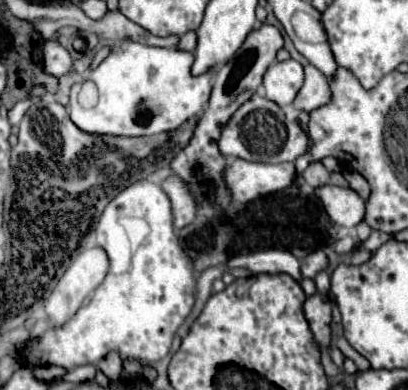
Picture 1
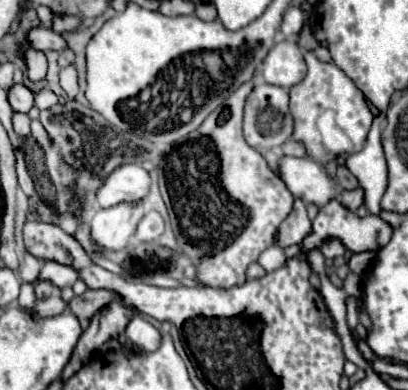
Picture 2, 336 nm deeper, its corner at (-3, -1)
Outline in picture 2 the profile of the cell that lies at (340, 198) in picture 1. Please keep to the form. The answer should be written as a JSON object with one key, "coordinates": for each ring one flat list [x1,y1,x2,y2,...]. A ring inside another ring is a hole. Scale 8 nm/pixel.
{"coordinates":[[283,157,281,179,287,185,287,189,303,203,313,203,317,207,323,207,337,197,335,179,331,179,319,163,307,157,303,159]]}

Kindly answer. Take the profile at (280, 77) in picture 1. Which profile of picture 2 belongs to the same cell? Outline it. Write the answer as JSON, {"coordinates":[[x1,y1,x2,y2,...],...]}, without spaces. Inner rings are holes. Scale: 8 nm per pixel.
{"coordinates":[[291,41,275,43,275,47,267,53,263,61,263,79,285,89,297,85,305,77,305,71,307,65,303,61,303,55,297,43]]}

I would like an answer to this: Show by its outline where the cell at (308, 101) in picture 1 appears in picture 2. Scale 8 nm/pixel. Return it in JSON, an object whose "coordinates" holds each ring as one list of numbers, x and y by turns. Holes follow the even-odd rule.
{"coordinates":[[303,51,305,63,307,63,307,75,301,83,297,83,297,87,291,87,291,115,295,119,295,131,293,131,293,139,301,141,307,147,307,153,319,161,325,163,329,159,333,159,331,153,327,153,323,149,323,145,319,145,319,129,317,129,317,119,321,113,325,113,327,109,333,109,339,117,339,127,343,129,343,133,353,141,353,149,359,151,365,143,365,135,369,133,373,115,367,109,365,97,363,93,355,87,355,83,333,63,321,63,313,51]]}

